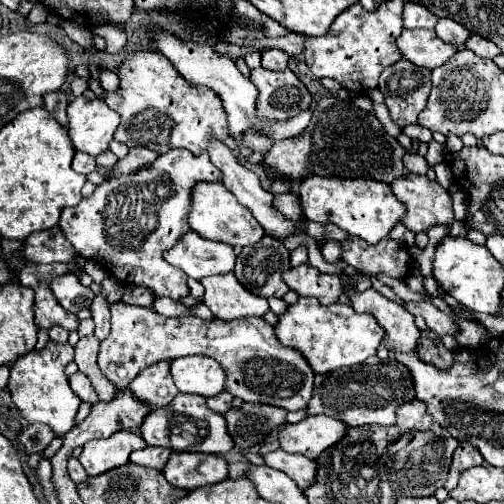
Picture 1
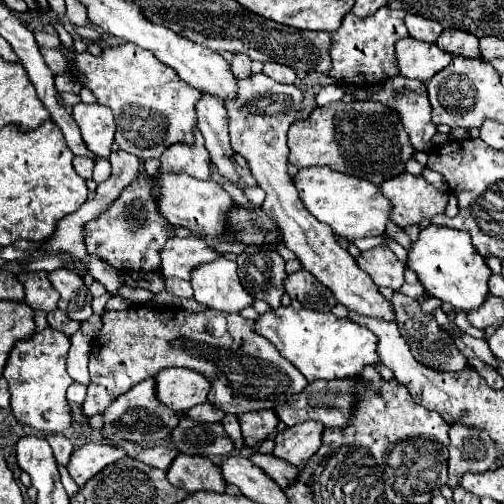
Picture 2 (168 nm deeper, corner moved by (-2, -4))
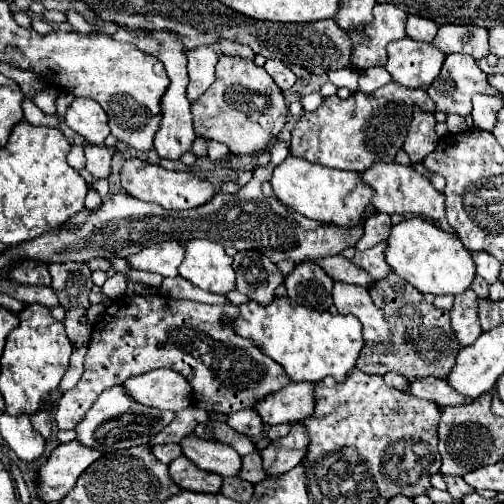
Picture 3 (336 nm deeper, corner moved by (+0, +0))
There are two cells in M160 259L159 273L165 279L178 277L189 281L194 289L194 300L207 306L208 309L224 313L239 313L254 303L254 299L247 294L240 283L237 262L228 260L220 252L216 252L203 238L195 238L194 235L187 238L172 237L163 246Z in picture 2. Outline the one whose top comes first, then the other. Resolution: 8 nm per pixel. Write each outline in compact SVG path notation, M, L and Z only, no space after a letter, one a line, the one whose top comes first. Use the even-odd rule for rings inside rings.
M194 235L187 238L172 237L160 252L159 273L165 279L178 277L189 281L196 267L215 262L220 256L223 255L208 246L203 238L195 238Z
M220 256L215 262L207 262L196 267L189 280L194 289L194 300L207 306L208 309L218 310L224 313L239 313L252 306L254 299L247 294L246 289L242 287L240 278L237 274L237 262L228 260L225 256Z

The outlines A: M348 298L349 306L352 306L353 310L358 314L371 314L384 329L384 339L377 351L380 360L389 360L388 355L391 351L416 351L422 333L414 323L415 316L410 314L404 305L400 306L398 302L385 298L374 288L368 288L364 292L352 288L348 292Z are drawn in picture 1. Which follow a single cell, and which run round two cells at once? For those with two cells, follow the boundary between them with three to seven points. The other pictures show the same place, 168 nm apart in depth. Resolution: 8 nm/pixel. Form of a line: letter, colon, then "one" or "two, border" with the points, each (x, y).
A: one

